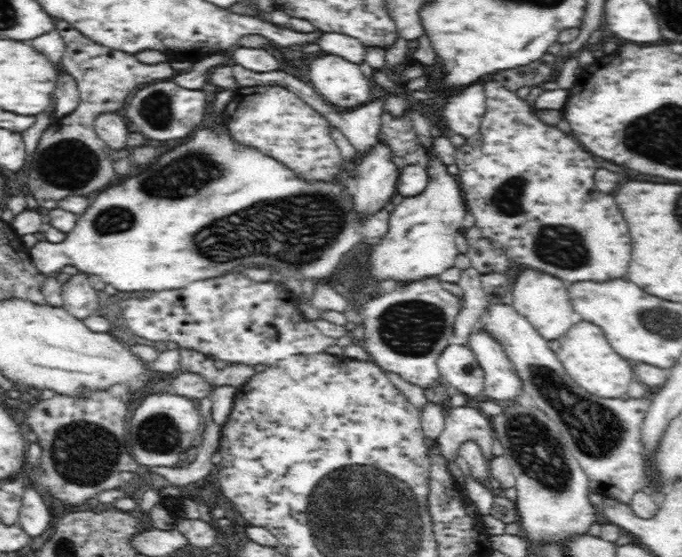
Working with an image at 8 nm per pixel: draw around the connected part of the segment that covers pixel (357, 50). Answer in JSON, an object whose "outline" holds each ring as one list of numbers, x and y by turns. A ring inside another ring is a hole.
{"outline":[[335,32,324,33,316,42,321,48,321,53,341,56,358,65,366,60,366,45,357,38]]}

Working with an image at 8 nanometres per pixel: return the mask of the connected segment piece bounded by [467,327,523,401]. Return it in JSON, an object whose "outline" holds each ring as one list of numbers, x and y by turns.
{"outline":[[472,327,470,334,468,334,467,346,474,351,482,370,484,370,485,387,482,391,484,395,490,397,493,401,511,401,516,398,516,396,520,395,523,388,519,374,516,372,511,360,507,357,506,351,503,350,501,344,497,342,494,336,491,336,488,331,474,332]]}

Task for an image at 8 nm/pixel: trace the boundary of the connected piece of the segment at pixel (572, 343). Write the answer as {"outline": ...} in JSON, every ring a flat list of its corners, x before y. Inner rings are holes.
{"outline":[[579,320,560,339,561,347,556,352,557,357,570,378,584,391,592,392,600,398,620,398,628,392,632,378,636,378,631,362,611,347,600,327,586,320]]}

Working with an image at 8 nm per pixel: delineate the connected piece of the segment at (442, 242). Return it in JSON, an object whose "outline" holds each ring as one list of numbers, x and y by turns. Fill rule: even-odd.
{"outline":[[418,111,412,113,412,122,420,146,428,151,427,165,428,183,422,194,416,197,406,197,389,213,389,228,383,236,382,244,372,246,368,260,368,278,370,280,398,280,402,284,420,282,430,279,444,270,452,268,458,258,456,234,458,226,466,216,466,205,463,203,462,189,458,187,456,176,450,173,447,165,440,161,434,153,434,138,431,134,431,124]]}

